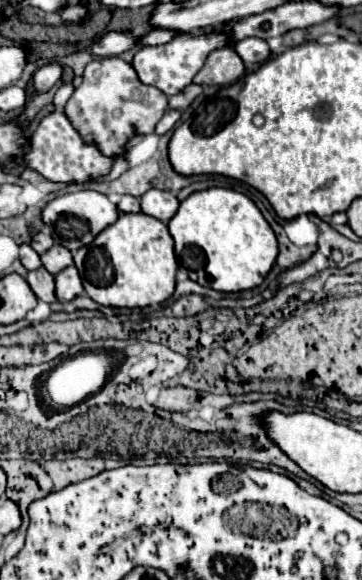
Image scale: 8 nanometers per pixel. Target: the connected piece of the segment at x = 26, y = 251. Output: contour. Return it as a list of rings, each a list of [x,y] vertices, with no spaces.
[[[21,244],[21,264],[27,268],[27,270],[37,270],[41,266],[41,260],[39,260],[39,254],[29,246],[29,244]]]

